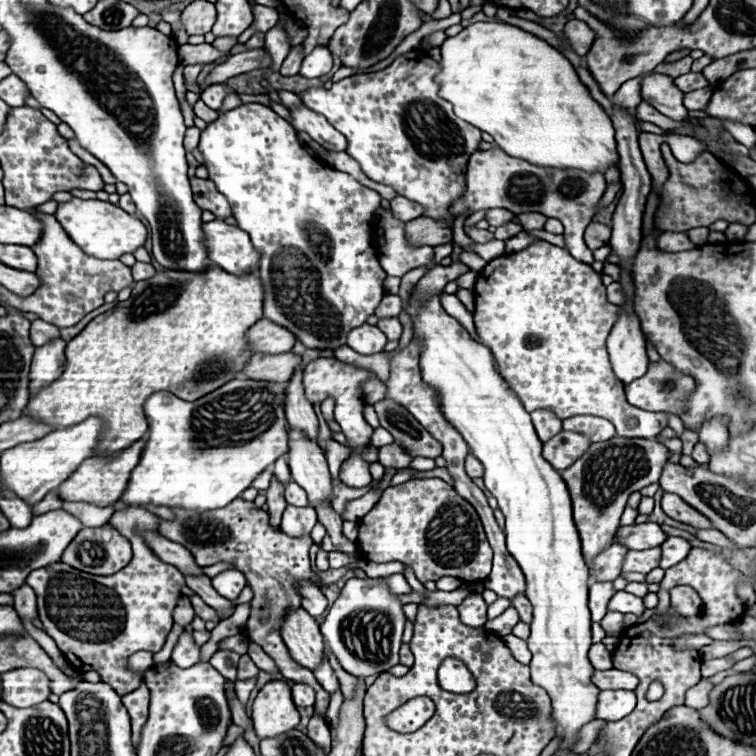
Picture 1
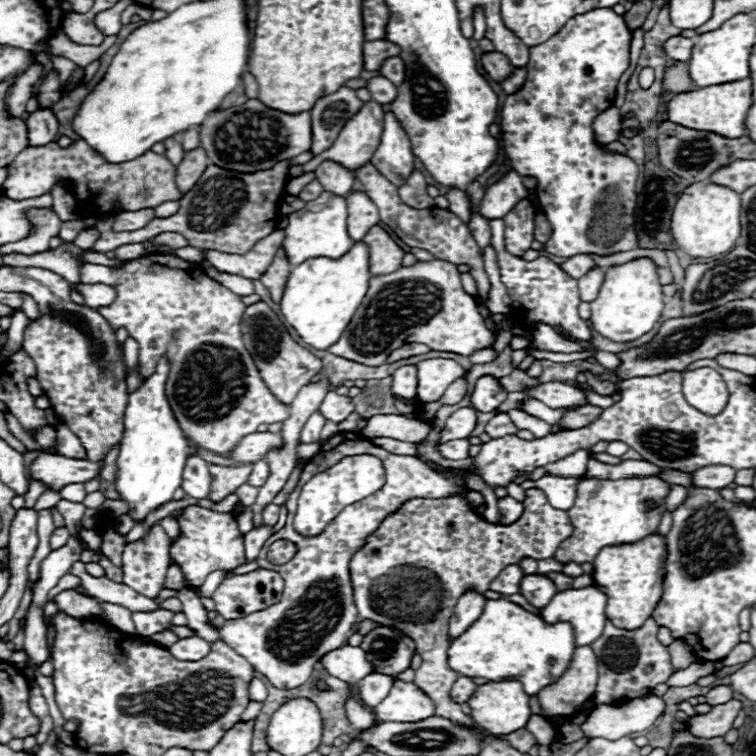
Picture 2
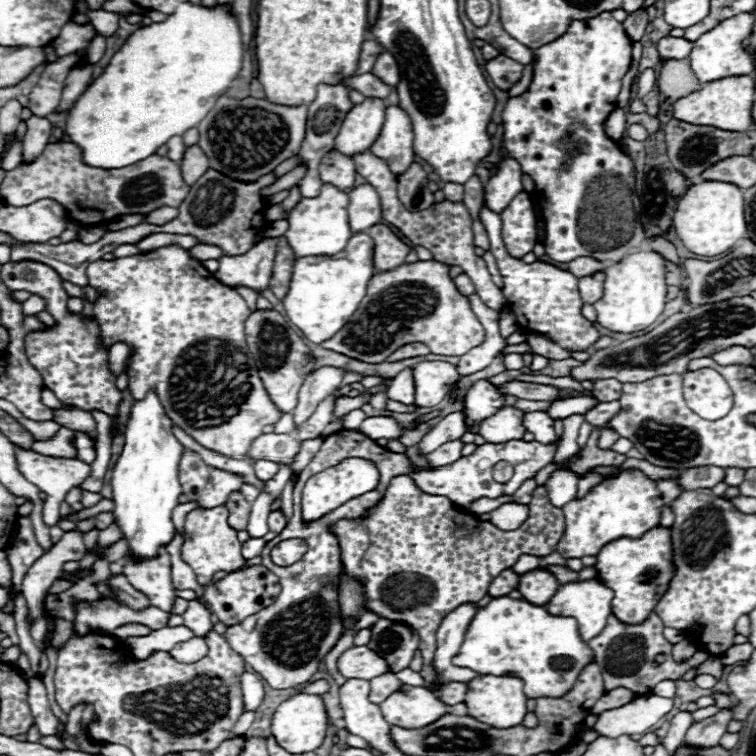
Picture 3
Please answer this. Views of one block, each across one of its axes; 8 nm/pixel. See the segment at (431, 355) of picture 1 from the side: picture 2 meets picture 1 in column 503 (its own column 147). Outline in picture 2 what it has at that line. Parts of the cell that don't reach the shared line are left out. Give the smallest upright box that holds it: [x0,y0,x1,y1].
[116,356,188,520]

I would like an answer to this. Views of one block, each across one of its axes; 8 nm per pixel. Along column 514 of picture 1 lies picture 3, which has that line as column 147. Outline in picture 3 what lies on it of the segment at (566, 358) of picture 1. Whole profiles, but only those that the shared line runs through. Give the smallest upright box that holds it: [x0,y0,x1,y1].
[90,244,282,460]

